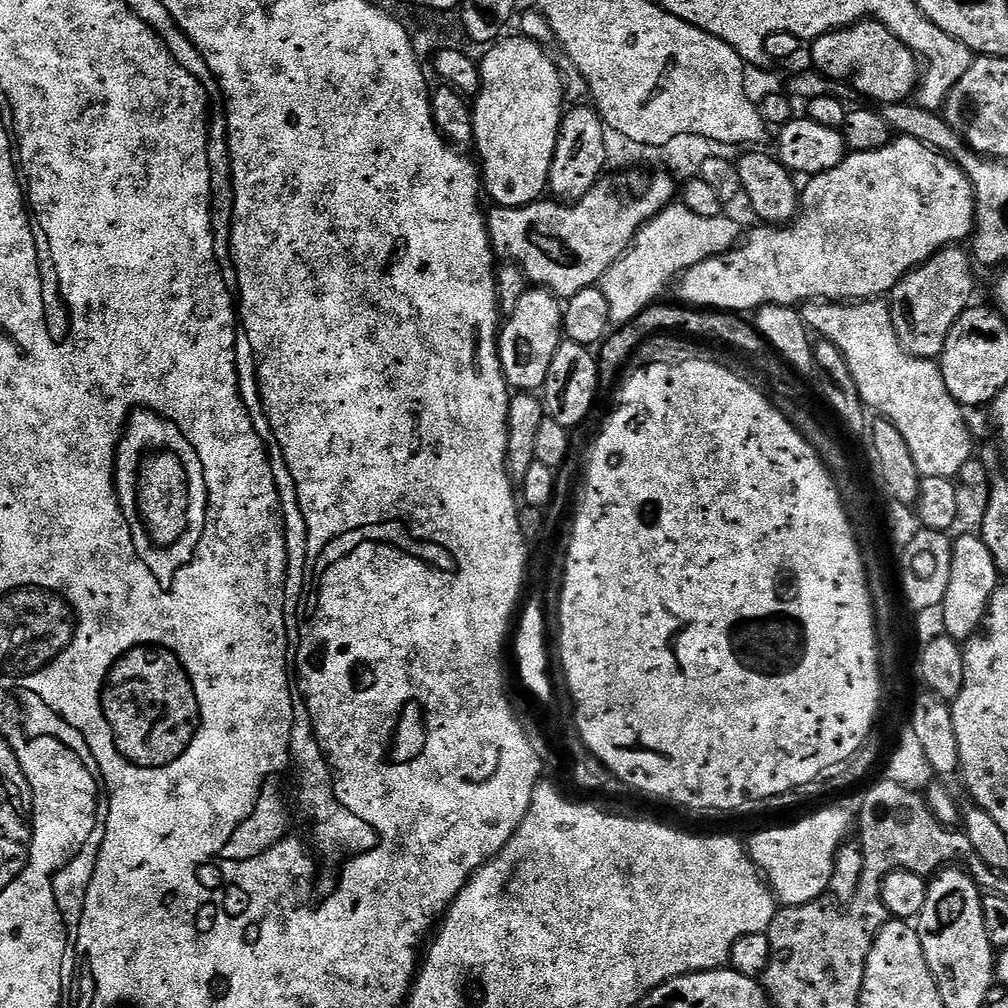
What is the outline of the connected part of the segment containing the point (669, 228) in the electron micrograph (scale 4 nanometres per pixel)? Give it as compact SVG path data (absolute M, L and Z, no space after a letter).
M682 202L669 204L638 229L631 246L622 258L618 258L618 262L614 262L614 266L610 266L610 270L606 270L598 285L606 294L606 302L610 302L612 324L619 326L642 314L642 310L657 303L663 297L660 295L667 288L669 291L680 275L690 270L690 266L698 266L698 262L706 262L737 247L741 236L739 222L731 220L728 214L702 218Z

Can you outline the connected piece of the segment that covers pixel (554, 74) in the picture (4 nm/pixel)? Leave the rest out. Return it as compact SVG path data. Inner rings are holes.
M526 34L521 36L505 35L503 38L496 41L487 49L488 52L484 56L484 60L479 61L480 79L478 81L478 91L474 97L472 104L472 121L474 122L474 152L478 157L479 167L482 169L482 188L488 196L492 199L493 205L501 208L517 208L518 206L526 206L532 204L535 200L541 199L545 195L548 186L548 175L550 174L550 166L554 162L554 150L556 149L556 139L560 133L560 121L566 111L564 99L564 79L562 77L561 69L556 68L554 61L548 57L545 48L539 41L533 40Z

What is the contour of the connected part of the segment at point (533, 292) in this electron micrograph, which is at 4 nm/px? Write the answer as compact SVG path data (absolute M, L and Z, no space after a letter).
M529 287L526 294L518 301L518 306L514 309L514 314L510 314L503 321L502 327L498 333L498 343L500 346L500 361L504 377L508 379L509 389L516 392L531 392L543 389L546 382L546 374L550 374L550 362L554 362L554 353L562 339L562 329L564 326L564 309L561 301L553 296L551 292L537 288Z

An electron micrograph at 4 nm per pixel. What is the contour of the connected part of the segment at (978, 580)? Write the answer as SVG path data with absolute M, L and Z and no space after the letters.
M957 535L952 545L950 586L946 586L944 599L947 635L957 642L967 642L980 631L988 604L998 587L998 571L990 550L979 535Z

